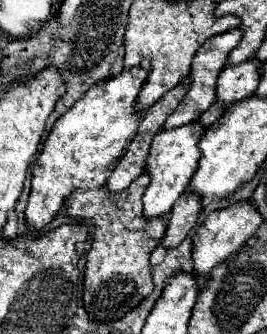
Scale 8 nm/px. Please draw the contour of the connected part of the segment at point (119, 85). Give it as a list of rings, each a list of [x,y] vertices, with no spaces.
[[[143,58],[139,66],[127,68],[117,76],[93,84],[85,96],[55,122],[43,144],[43,152],[33,166],[31,194],[25,210],[25,218],[31,228],[43,228],[49,224],[73,190],[99,188],[107,182],[115,164],[137,134],[143,114],[135,108],[135,104],[139,90],[149,76],[149,68],[149,58]]]

